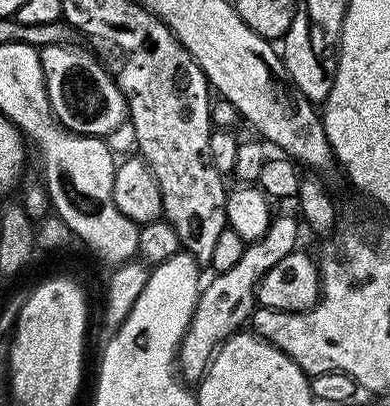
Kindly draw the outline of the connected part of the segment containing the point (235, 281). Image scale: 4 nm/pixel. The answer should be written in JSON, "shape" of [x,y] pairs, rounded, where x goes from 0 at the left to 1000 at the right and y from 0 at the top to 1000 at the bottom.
{"shape":[[[731,527],[723,537],[703,534],[690,549],[685,571],[672,586],[636,599],[613,631],[613,643],[582,670],[549,672],[546,687],[523,697],[521,712],[505,727],[505,756],[495,771],[490,798],[464,840],[464,860],[454,865],[459,921],[477,943],[505,946],[523,931],[536,894],[544,892],[556,860],[567,855],[592,825],[610,820],[618,803],[641,791],[659,754],[659,702],[679,687],[679,675],[726,640],[726,631],[764,613],[762,547],[764,539]]]}

